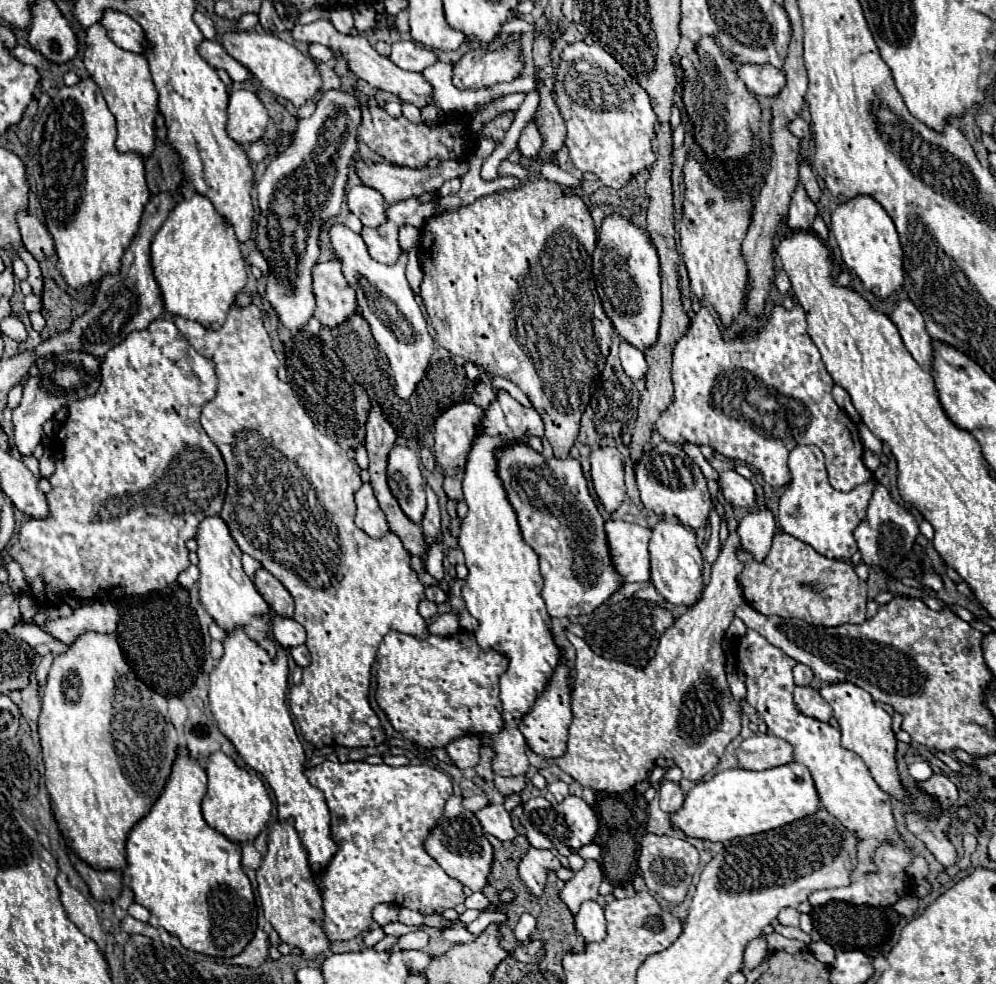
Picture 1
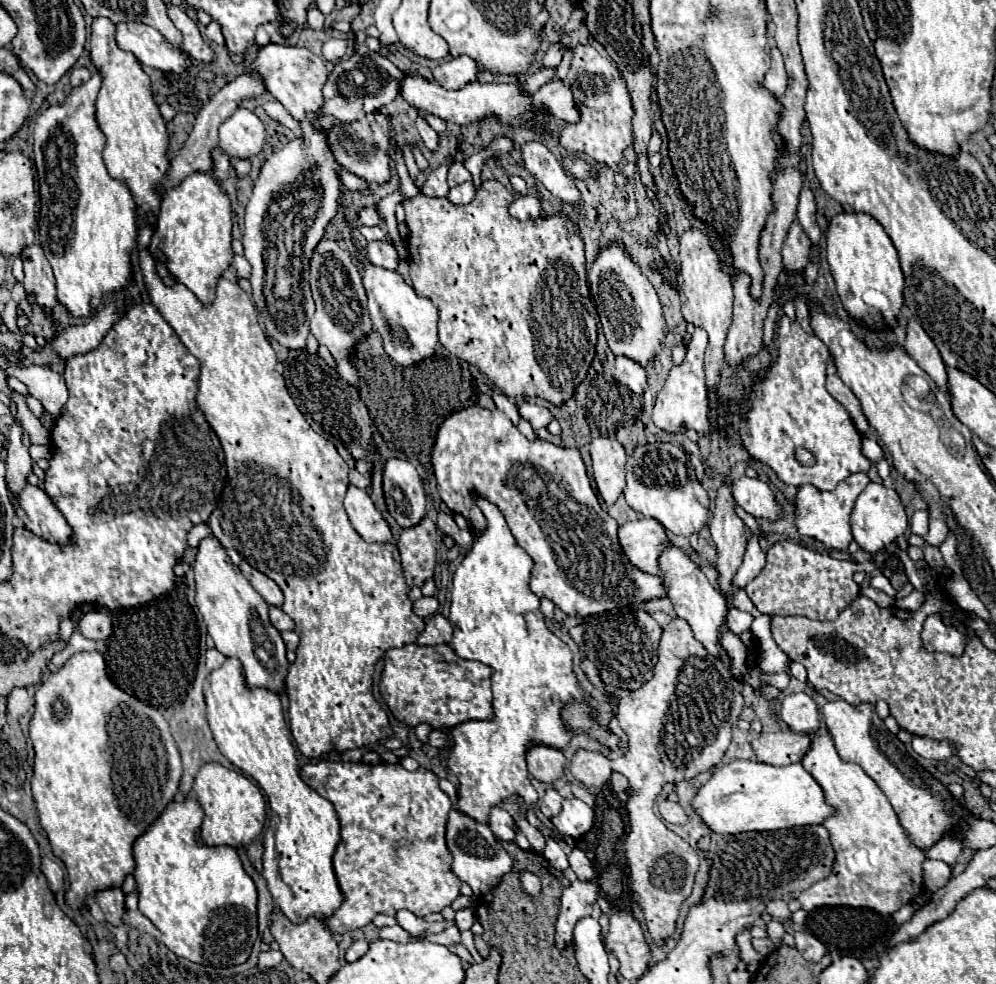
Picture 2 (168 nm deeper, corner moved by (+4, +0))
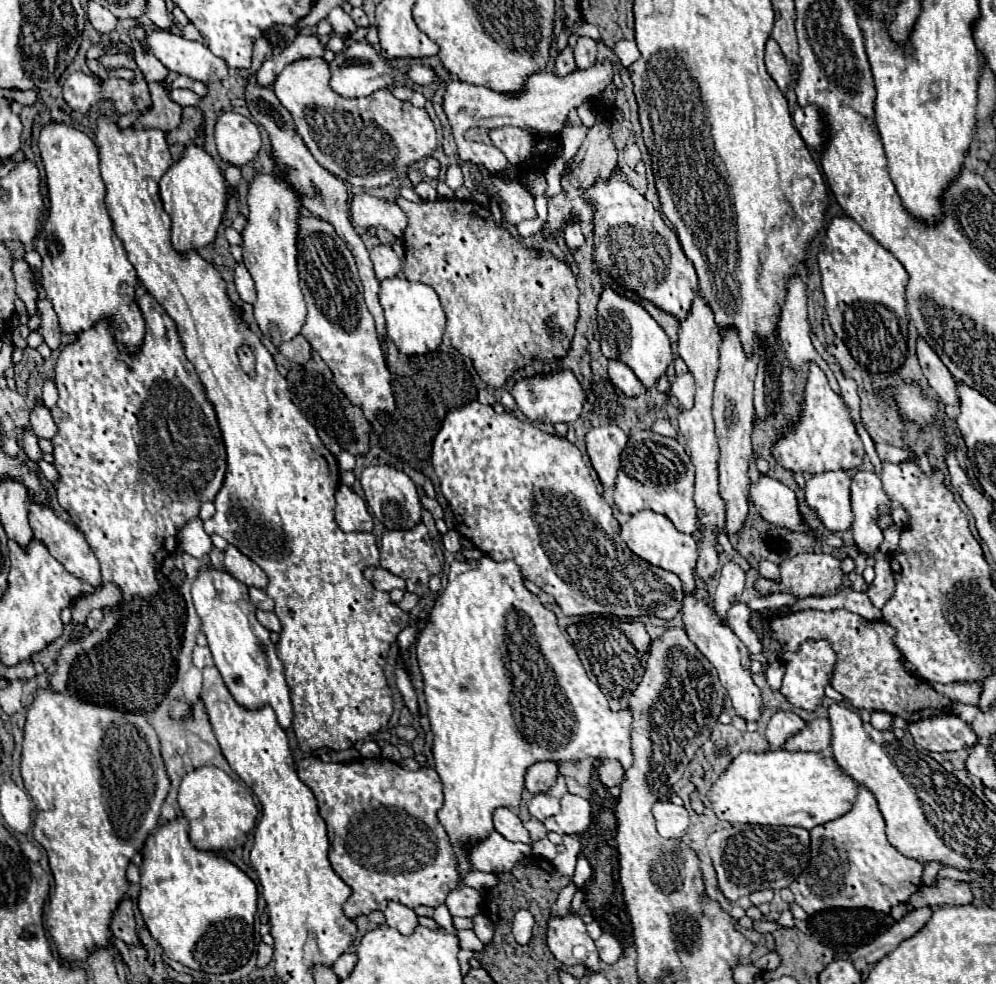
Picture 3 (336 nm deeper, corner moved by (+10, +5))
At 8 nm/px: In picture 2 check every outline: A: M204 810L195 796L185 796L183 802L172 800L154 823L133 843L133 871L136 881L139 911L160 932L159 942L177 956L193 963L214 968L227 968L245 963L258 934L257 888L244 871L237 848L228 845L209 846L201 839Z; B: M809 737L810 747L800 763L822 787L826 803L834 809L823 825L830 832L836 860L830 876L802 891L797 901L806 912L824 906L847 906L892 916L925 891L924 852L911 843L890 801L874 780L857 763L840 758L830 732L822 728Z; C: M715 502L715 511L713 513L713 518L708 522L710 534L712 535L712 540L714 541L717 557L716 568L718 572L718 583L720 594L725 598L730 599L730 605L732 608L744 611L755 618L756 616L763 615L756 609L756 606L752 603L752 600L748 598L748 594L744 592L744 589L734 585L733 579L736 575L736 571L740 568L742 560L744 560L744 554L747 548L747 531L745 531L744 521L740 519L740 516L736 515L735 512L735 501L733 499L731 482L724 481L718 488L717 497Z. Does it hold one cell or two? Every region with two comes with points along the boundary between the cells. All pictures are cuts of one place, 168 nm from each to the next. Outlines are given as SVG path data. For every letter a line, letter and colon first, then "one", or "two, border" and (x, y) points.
A: one
B: one
C: one

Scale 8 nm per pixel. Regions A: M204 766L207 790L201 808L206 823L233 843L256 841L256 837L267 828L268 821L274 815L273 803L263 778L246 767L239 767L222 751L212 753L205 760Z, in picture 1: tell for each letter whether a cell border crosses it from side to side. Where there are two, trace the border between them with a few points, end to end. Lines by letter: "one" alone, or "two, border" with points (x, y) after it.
A: one

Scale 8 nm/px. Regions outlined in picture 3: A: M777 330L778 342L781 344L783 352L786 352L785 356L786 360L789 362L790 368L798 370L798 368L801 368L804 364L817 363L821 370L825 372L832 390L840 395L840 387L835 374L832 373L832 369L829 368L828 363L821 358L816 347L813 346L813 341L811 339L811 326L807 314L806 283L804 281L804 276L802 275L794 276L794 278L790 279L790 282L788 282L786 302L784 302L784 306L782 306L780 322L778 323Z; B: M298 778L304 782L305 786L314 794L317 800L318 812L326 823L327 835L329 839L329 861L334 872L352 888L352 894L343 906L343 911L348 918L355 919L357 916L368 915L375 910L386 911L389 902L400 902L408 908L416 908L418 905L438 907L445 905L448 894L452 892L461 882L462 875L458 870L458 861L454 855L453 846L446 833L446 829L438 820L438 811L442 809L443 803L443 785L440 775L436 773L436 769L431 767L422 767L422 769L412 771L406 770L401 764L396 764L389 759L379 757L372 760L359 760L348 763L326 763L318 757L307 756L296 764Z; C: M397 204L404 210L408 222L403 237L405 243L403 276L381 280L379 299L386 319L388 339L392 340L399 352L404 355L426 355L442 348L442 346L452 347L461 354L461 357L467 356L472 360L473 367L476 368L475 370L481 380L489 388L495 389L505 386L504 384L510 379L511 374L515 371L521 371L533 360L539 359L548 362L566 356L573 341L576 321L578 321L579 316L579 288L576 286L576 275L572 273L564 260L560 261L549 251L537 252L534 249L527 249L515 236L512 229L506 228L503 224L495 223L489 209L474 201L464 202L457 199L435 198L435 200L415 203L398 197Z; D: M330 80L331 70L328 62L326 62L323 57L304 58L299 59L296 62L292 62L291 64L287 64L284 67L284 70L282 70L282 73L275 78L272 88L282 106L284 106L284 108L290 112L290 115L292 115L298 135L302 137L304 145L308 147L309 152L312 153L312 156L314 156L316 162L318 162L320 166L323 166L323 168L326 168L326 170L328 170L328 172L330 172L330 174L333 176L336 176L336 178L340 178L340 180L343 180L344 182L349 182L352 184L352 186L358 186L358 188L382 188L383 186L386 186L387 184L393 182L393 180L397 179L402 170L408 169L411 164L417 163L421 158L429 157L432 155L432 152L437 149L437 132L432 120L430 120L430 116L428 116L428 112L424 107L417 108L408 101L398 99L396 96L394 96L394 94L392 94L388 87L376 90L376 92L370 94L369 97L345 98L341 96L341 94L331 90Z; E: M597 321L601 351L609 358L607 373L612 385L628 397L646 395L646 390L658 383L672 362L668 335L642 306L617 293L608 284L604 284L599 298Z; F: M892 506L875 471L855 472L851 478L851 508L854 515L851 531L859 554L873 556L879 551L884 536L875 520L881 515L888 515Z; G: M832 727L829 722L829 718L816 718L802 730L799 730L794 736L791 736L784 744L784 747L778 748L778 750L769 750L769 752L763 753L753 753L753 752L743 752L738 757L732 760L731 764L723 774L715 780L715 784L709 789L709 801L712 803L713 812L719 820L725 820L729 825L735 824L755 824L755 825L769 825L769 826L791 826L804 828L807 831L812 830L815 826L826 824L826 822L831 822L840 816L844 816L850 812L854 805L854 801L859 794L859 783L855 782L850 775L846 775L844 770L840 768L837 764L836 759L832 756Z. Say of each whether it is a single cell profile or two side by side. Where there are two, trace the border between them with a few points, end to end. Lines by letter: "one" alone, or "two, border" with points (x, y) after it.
A: one
B: one
C: two, border (402, 276), (429, 285), (439, 298), (446, 319), (442, 332), (442, 345)
D: one
E: two, border (609, 360), (617, 359), (621, 361), (635, 375), (645, 390)
F: one
G: two, border (782, 747), (790, 751), (821, 751), (825, 755), (831, 756)

